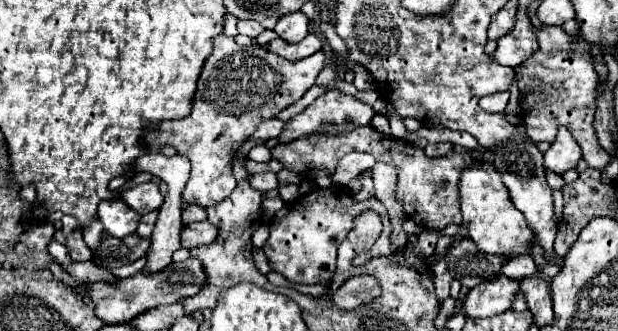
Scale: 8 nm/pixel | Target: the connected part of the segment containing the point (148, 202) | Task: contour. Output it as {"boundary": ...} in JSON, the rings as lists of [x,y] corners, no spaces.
{"boundary":[[[141,183],[141,185],[135,185],[131,189],[125,189],[121,199],[133,209],[137,211],[139,215],[145,215],[149,211],[155,211],[163,205],[163,195],[159,191],[159,187],[155,183]]]}

